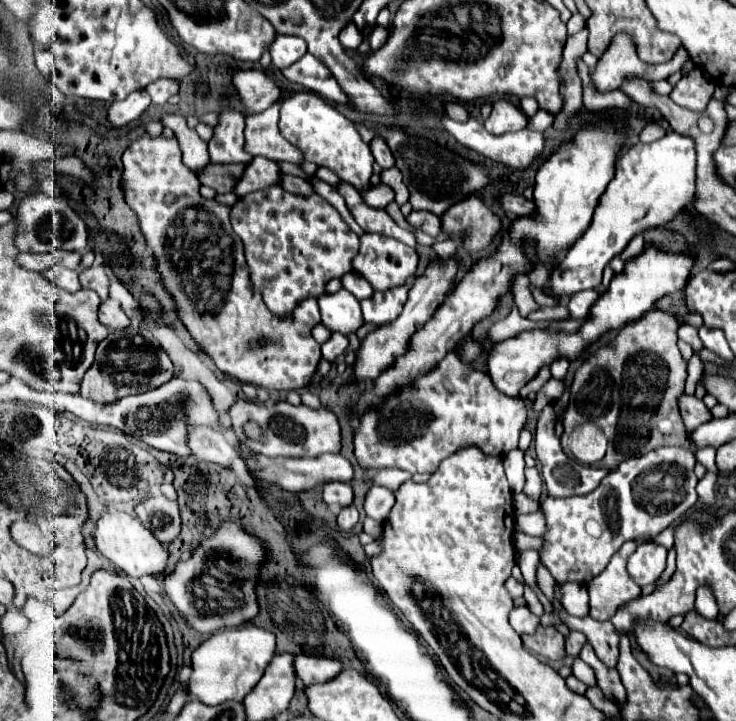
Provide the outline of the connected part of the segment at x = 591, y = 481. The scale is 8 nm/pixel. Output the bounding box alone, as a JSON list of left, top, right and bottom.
[535,406,609,496]

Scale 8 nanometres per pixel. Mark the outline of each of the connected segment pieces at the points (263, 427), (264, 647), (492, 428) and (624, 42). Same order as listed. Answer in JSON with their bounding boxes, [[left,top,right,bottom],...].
[[229,400,341,458],[187,626,275,704],[355,352,527,474],[591,34,689,92]]

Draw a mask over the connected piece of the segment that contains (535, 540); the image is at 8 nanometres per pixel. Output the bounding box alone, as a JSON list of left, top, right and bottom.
[513,532,543,552]

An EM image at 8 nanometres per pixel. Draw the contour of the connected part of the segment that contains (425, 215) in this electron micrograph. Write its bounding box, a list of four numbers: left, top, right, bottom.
[407,210,441,238]

